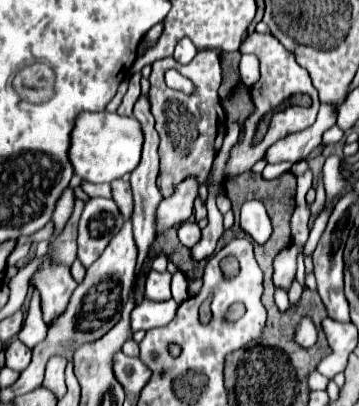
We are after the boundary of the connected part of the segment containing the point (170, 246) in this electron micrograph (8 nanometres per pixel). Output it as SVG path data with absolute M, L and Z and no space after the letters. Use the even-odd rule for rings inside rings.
M170 229L164 237L158 237L158 239L154 241L154 245L150 247L150 255L156 257L158 253L166 255L166 257L168 257L184 275L188 275L188 277L202 277L204 267L208 261L206 259L200 262L194 261L194 259L190 257L190 249L186 249L186 247L180 243L180 239L178 239L178 235L176 235L176 229Z

